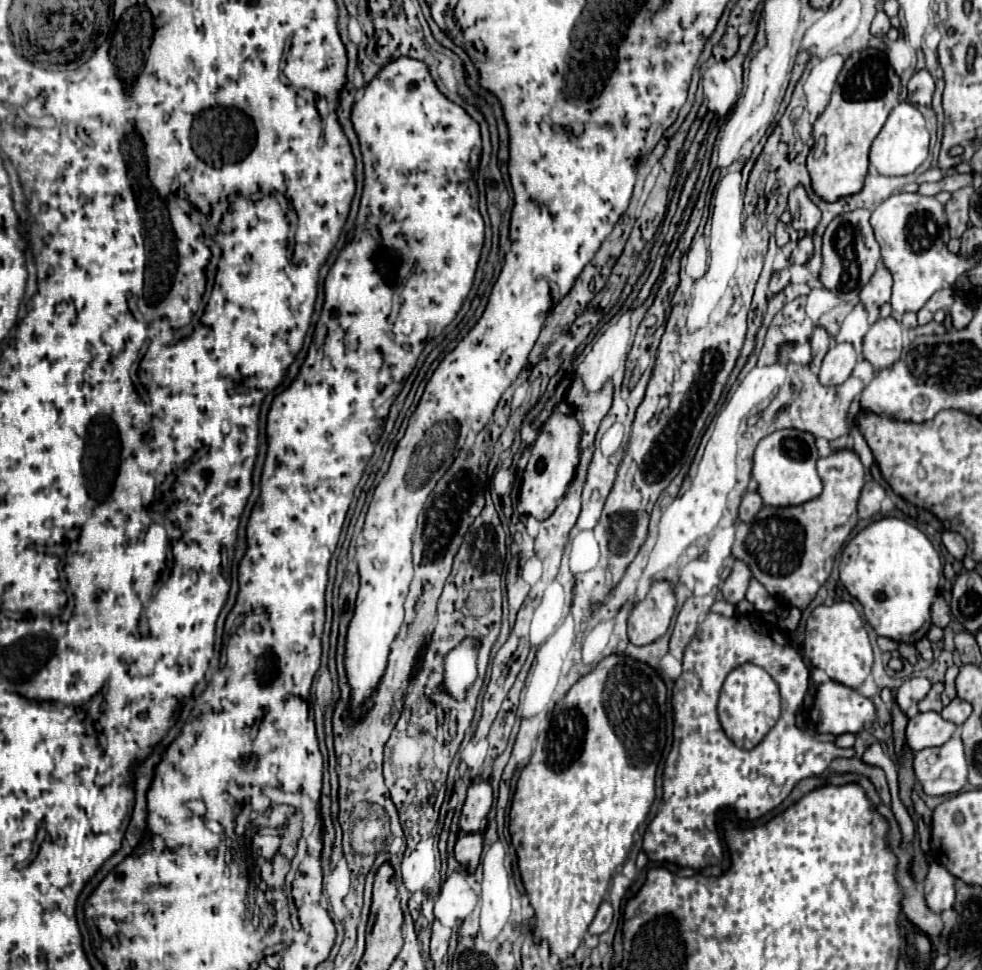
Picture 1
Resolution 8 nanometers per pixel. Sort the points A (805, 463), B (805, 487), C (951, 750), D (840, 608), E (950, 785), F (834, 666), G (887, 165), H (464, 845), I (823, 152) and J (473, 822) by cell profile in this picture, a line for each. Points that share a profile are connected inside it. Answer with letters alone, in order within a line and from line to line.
A B
C E
D F
G
H
I
J

